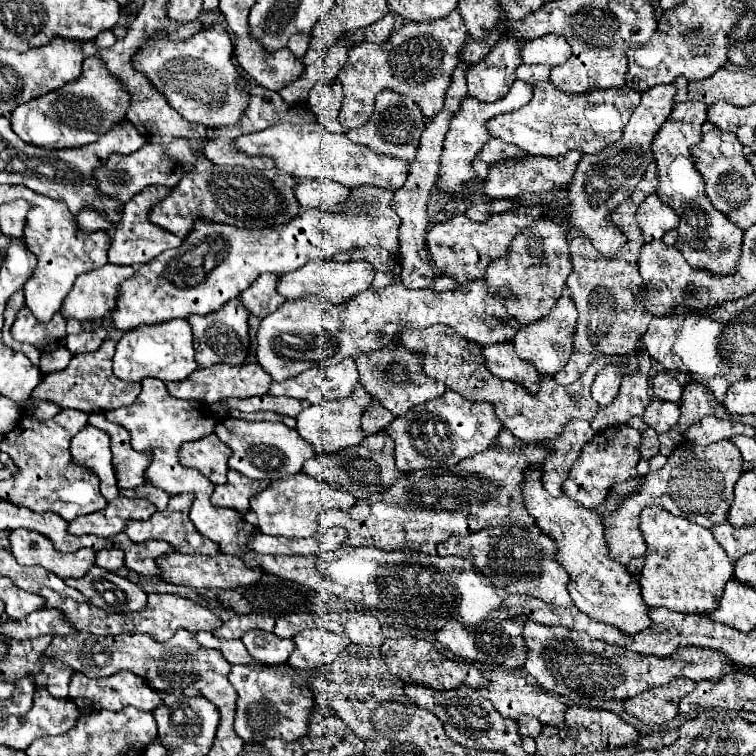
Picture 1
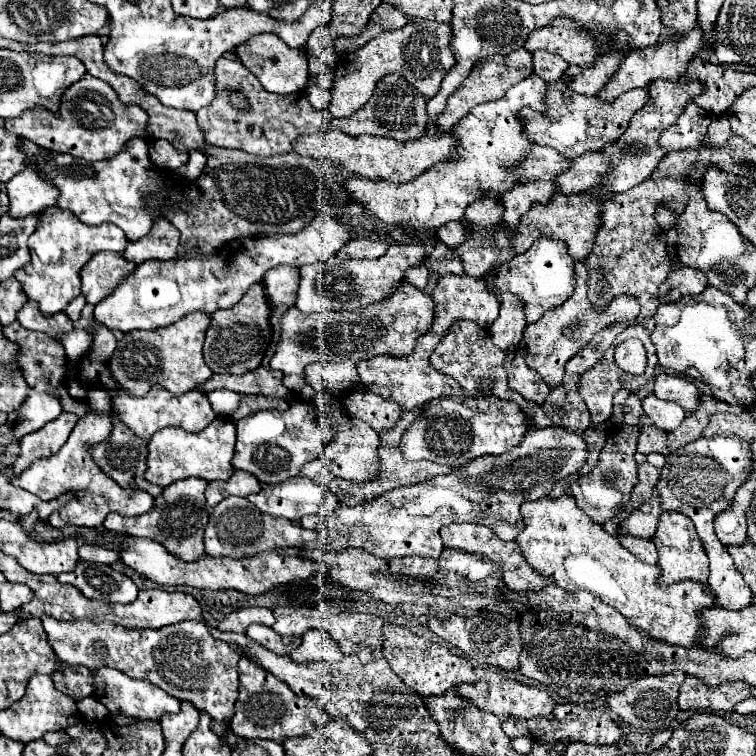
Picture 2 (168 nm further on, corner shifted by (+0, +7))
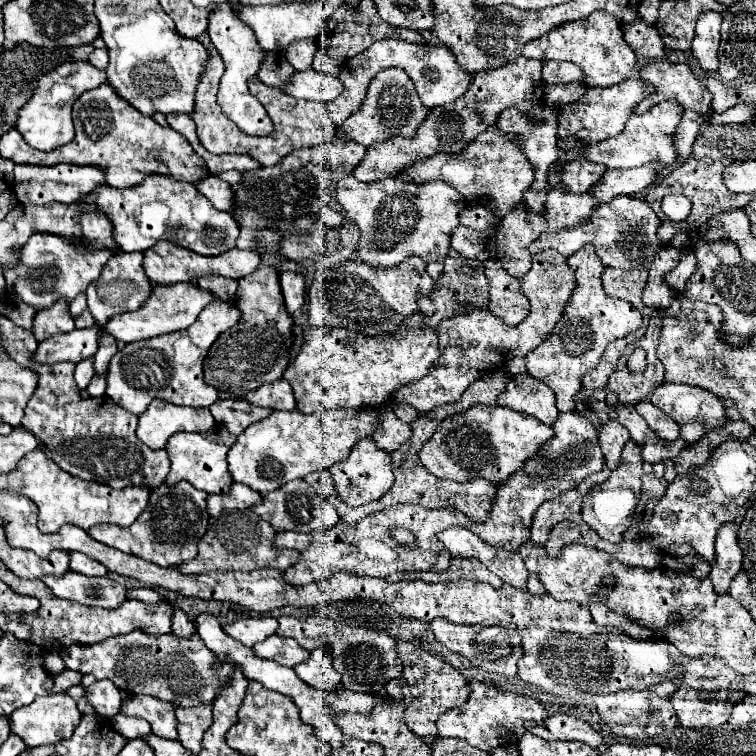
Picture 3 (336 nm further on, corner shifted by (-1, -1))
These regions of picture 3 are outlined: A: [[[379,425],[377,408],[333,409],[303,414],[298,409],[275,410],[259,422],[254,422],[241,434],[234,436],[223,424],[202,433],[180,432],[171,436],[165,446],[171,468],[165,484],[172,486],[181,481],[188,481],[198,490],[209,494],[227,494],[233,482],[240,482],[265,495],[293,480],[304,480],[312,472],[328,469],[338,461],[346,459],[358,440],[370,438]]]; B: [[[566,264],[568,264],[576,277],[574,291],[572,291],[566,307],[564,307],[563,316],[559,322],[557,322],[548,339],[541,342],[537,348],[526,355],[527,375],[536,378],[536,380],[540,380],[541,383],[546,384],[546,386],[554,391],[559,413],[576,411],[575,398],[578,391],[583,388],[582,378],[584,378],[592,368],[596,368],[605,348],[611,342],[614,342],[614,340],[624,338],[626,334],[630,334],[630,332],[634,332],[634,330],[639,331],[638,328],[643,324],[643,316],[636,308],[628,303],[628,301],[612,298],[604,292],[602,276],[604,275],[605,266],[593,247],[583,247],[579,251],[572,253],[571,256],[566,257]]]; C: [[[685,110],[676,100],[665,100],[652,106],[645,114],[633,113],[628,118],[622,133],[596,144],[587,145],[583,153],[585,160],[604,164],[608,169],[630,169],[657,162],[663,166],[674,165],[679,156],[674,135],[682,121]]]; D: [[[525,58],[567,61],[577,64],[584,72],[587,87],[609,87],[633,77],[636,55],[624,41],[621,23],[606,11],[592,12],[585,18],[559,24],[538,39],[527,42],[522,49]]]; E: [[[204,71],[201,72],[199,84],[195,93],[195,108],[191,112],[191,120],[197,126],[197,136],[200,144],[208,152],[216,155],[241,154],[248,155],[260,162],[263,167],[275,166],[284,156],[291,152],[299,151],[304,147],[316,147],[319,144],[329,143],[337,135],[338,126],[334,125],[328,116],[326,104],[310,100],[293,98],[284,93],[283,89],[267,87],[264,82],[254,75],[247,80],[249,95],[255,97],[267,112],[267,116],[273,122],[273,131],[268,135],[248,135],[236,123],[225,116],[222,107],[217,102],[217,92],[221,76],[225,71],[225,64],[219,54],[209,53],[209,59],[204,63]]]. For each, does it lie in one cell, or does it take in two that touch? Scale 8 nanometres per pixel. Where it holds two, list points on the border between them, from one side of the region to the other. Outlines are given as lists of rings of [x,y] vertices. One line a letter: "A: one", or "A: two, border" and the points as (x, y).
A: two, border (237, 436), (226, 455), (227, 470), (233, 481)
B: one
C: one
D: one
E: one

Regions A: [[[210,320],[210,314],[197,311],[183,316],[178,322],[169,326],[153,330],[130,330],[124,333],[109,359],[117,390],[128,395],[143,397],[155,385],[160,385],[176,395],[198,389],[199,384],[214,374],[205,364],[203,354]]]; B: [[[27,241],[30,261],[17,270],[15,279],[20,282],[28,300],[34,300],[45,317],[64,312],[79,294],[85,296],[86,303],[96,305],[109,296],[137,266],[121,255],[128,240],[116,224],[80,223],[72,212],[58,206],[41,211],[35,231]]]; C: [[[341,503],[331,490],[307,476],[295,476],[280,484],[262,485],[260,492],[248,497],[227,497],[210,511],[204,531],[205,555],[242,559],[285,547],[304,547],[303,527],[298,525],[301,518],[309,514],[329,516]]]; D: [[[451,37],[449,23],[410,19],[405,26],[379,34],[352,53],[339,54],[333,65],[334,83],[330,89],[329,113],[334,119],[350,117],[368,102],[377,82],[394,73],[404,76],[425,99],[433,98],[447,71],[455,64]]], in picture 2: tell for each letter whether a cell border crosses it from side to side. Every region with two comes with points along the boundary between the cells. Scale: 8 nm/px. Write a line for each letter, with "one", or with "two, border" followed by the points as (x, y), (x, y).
A: one
B: two, border (120, 254), (117, 251), (98, 251), (79, 271), (81, 293)
C: two, border (247, 499), (261, 511), (271, 516), (282, 517), (297, 523)
D: one

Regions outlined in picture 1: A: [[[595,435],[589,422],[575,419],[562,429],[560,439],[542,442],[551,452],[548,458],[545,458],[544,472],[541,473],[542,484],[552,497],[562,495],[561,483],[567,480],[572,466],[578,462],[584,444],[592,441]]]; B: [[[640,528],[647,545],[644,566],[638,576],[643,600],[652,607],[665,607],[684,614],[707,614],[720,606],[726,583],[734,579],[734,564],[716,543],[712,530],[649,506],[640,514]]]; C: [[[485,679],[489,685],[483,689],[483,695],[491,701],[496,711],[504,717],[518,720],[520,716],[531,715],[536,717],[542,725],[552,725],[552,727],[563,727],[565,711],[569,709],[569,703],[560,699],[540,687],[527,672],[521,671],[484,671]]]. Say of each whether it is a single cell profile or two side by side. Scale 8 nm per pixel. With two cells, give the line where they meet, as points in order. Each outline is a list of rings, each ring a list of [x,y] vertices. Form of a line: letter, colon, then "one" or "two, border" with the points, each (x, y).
A: one
B: one
C: one

